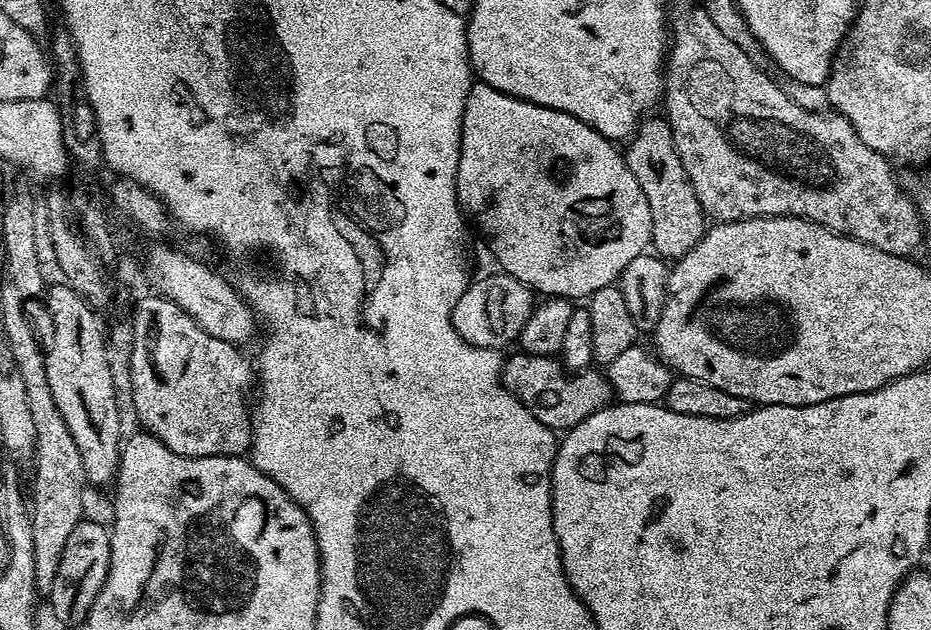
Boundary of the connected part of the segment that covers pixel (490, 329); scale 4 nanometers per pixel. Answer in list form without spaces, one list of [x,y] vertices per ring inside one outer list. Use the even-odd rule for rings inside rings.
[[[495,275],[488,276],[485,280],[473,279],[469,283],[468,289],[454,306],[452,325],[467,344],[504,350],[511,340],[513,343],[519,337],[522,326],[530,318],[534,307],[534,293],[513,276]]]

